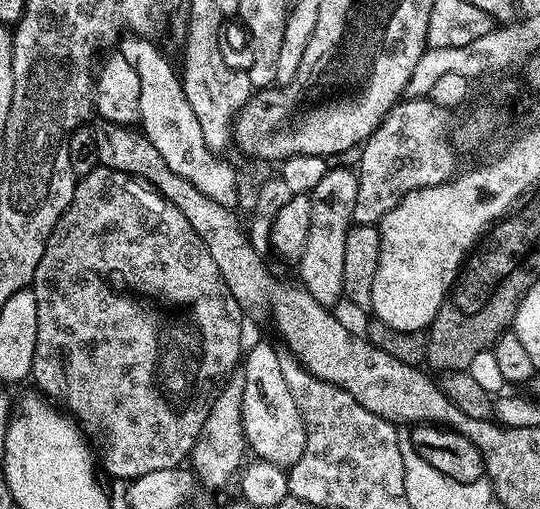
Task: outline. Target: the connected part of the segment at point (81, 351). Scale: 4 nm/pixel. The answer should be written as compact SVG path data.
M96 165L88 175L77 181L76 191L66 212L60 217L58 224L54 224L46 240L46 252L42 252L42 260L38 260L38 268L34 272L30 288L38 304L38 336L34 344L31 381L36 381L36 388L43 395L61 403L66 402L69 406L67 409L77 419L93 422L104 433L104 438L108 441L108 451L104 454L104 462L102 458L103 469L105 466L112 478L131 480L146 476L146 472L162 472L183 467L189 461L196 441L200 439L218 387L237 369L241 361L240 337L244 334L238 300L232 298L232 293L222 280L222 272L218 272L218 264L214 264L214 256L210 256L198 232L190 228L190 220L186 220L186 216L182 216L182 212L178 212L178 208L174 208L170 200L163 198L148 183L126 172Z

